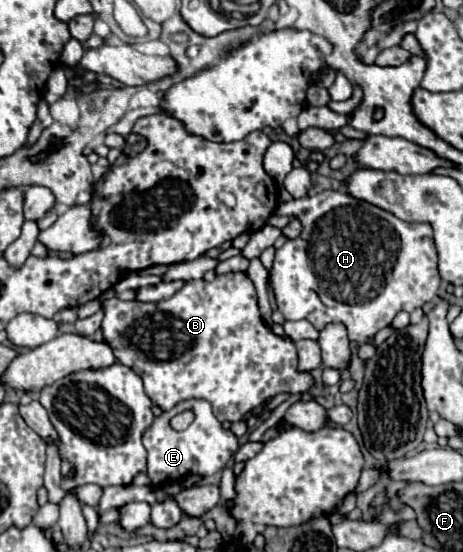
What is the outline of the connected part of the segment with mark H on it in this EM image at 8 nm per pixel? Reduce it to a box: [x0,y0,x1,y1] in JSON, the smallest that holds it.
[271,190,441,344]

